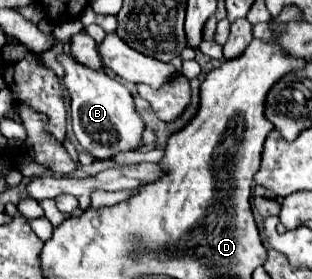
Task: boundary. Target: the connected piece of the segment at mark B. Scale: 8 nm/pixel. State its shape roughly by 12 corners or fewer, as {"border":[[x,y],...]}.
{"border":[[67,53],[73,131],[101,161],[143,145],[129,89]]}

